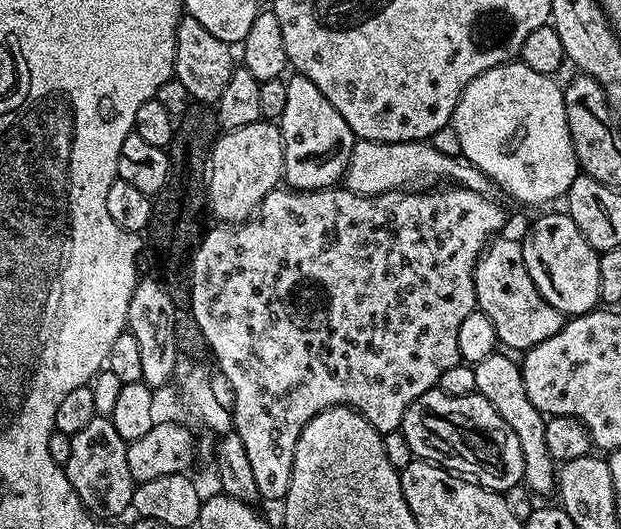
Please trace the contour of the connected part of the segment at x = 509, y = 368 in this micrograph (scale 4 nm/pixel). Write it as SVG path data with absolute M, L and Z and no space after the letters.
M497 351L489 355L489 359L481 359L481 363L474 365L476 377L476 393L480 393L505 419L513 435L517 435L517 443L521 443L521 455L523 456L523 480L524 486L528 485L535 493L547 493L557 485L557 462L551 457L547 443L545 443L545 414L537 411L533 403L529 403L529 395L525 391L525 379L518 360L515 361L506 352Z

